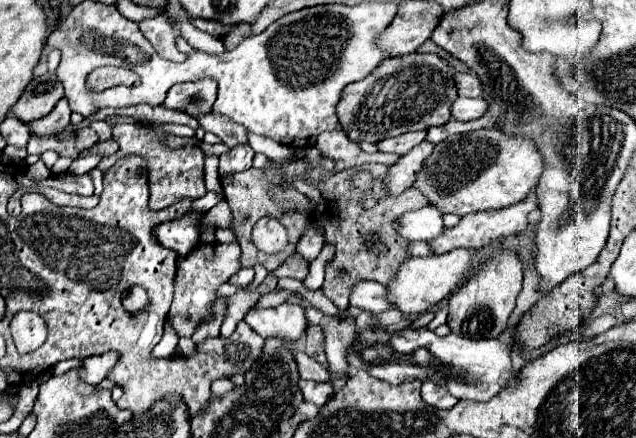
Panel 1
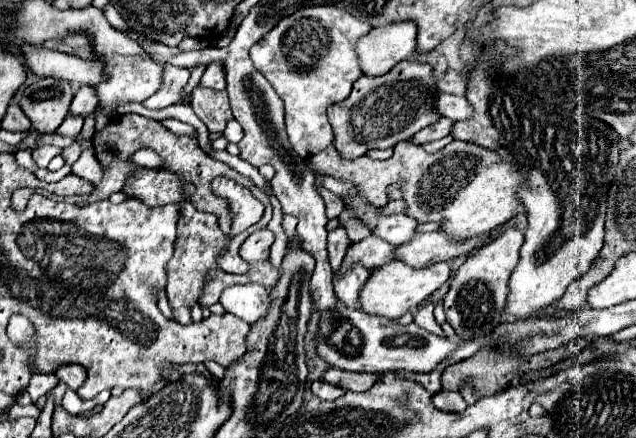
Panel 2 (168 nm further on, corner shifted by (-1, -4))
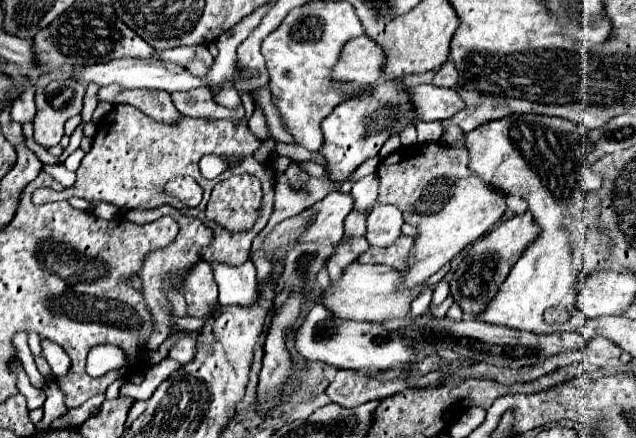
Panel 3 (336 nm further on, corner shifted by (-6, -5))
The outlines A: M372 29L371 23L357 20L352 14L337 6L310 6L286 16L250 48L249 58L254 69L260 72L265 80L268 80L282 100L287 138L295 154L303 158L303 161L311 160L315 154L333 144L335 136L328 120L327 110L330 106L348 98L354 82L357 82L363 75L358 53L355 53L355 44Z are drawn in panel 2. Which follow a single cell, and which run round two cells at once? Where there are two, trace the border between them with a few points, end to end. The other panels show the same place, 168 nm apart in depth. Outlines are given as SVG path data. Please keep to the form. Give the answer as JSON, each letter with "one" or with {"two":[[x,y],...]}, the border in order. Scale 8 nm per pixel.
{"A":"one"}

